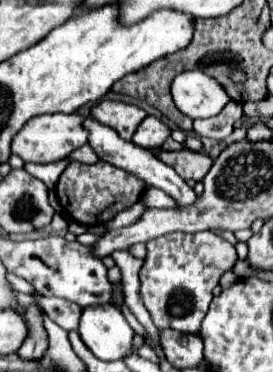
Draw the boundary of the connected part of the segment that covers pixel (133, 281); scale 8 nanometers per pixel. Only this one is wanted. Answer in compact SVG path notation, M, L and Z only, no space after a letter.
M119 250L119 252L113 252L111 258L115 260L115 264L119 266L121 270L121 282L123 282L123 292L125 292L125 304L127 308L133 312L133 316L139 320L139 324L145 328L147 332L147 338L145 338L145 344L147 346L161 346L159 344L159 336L151 334L155 330L155 326L151 324L151 318L149 318L149 312L147 308L143 306L143 302L139 300L139 270L141 270L141 260L131 256L127 250Z

